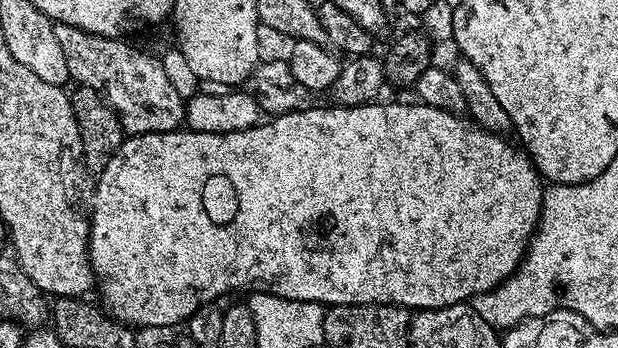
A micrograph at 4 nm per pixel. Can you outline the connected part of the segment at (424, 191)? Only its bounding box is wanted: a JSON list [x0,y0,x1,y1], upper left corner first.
[87,102,544,328]

